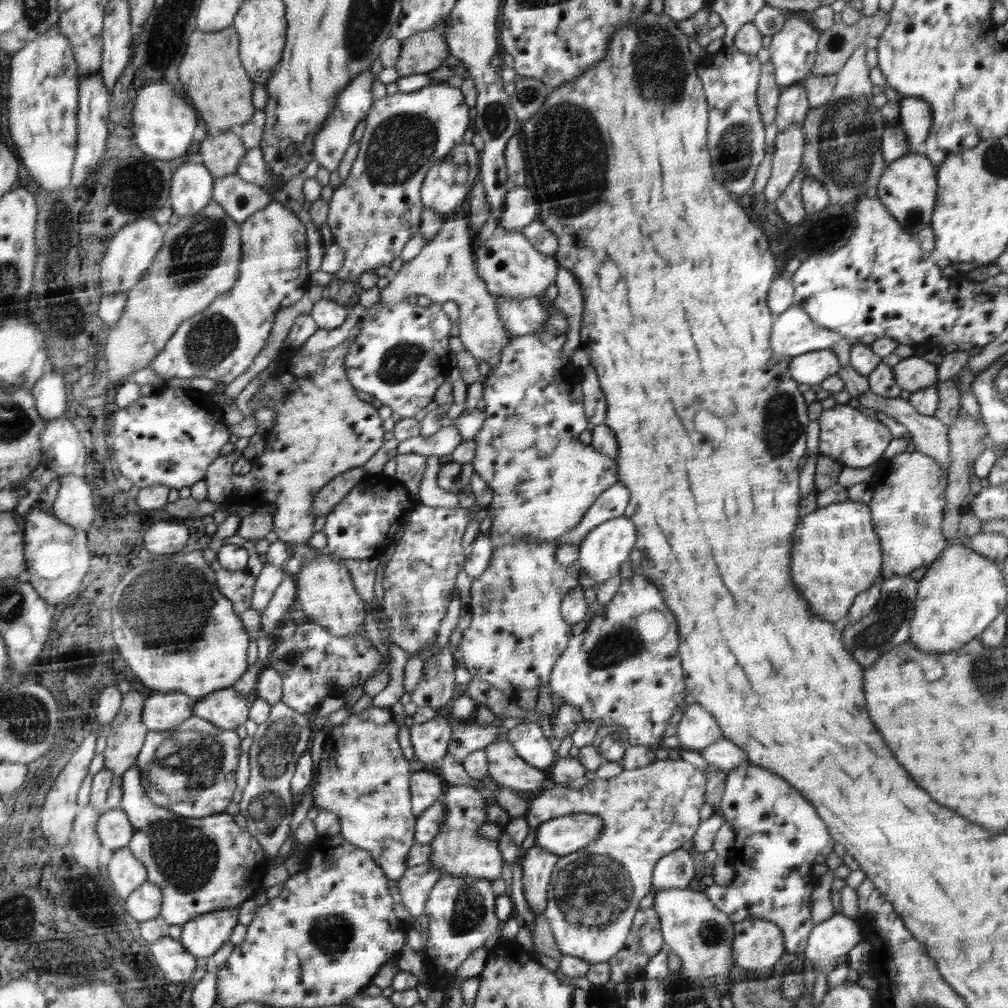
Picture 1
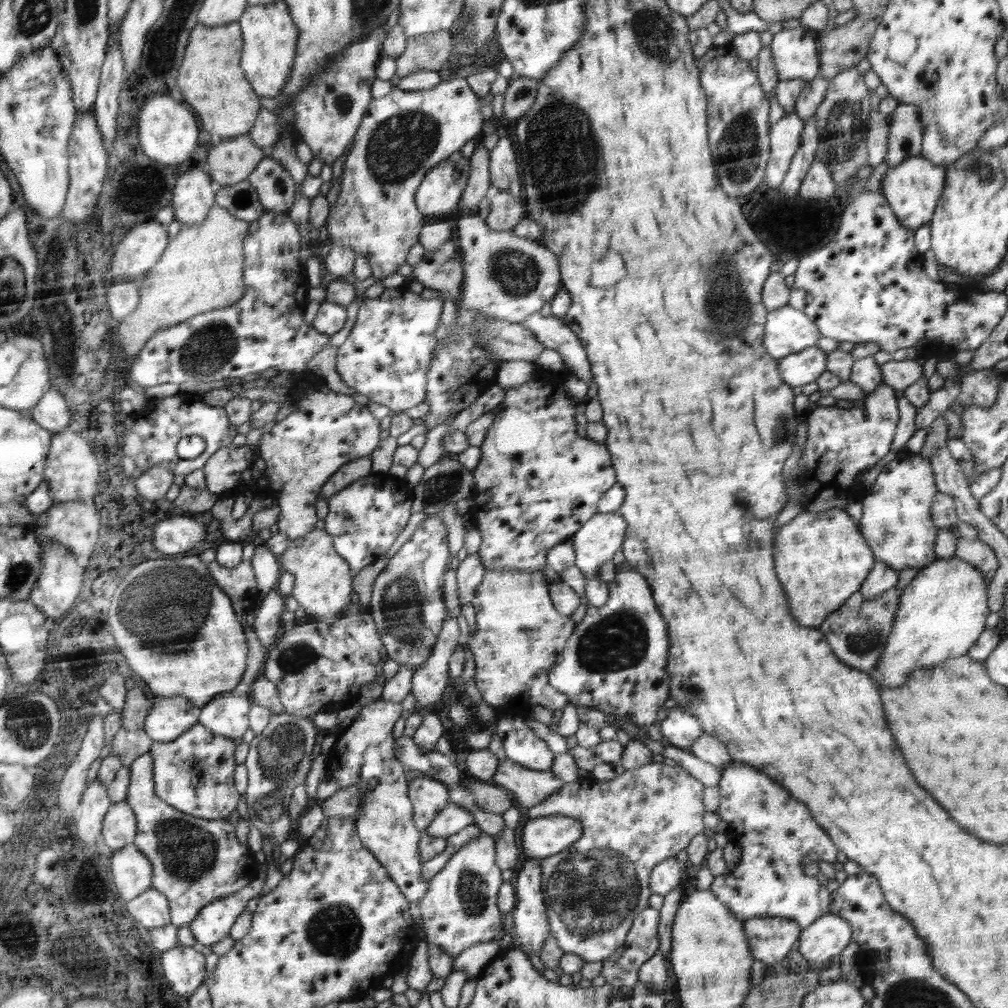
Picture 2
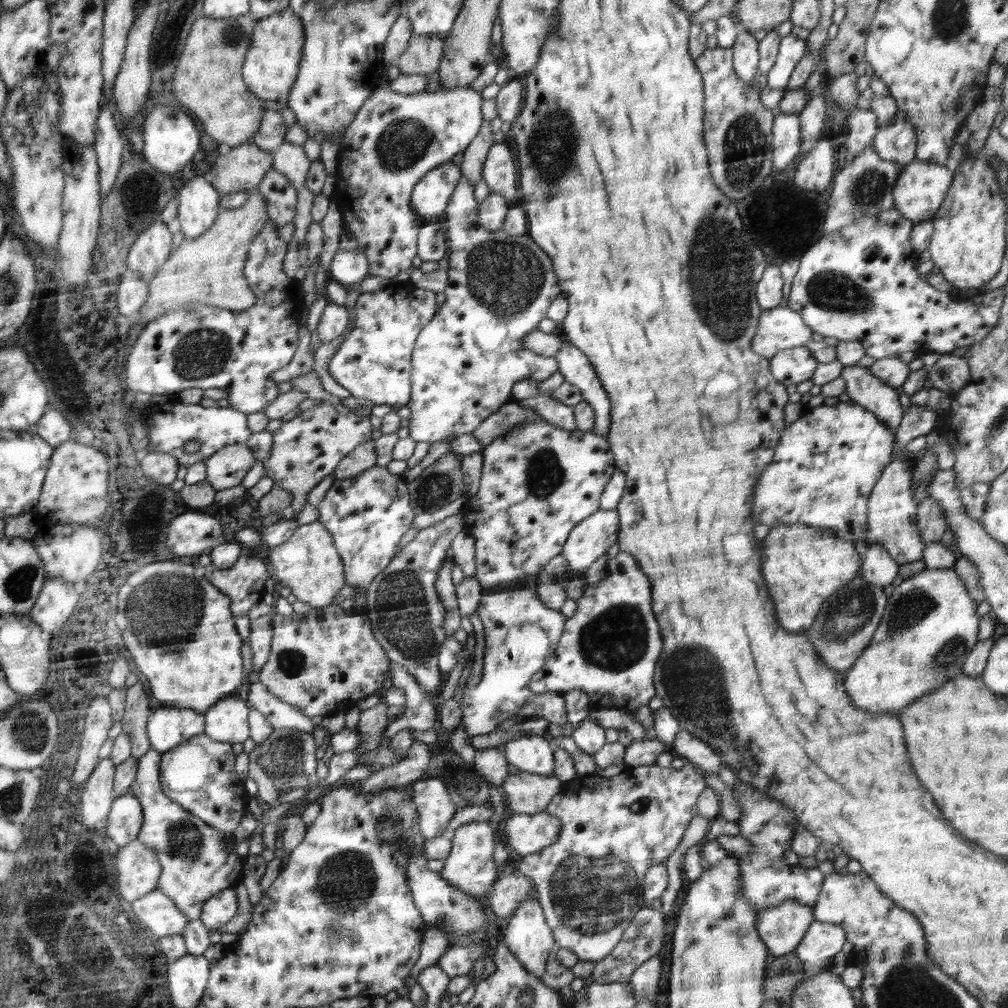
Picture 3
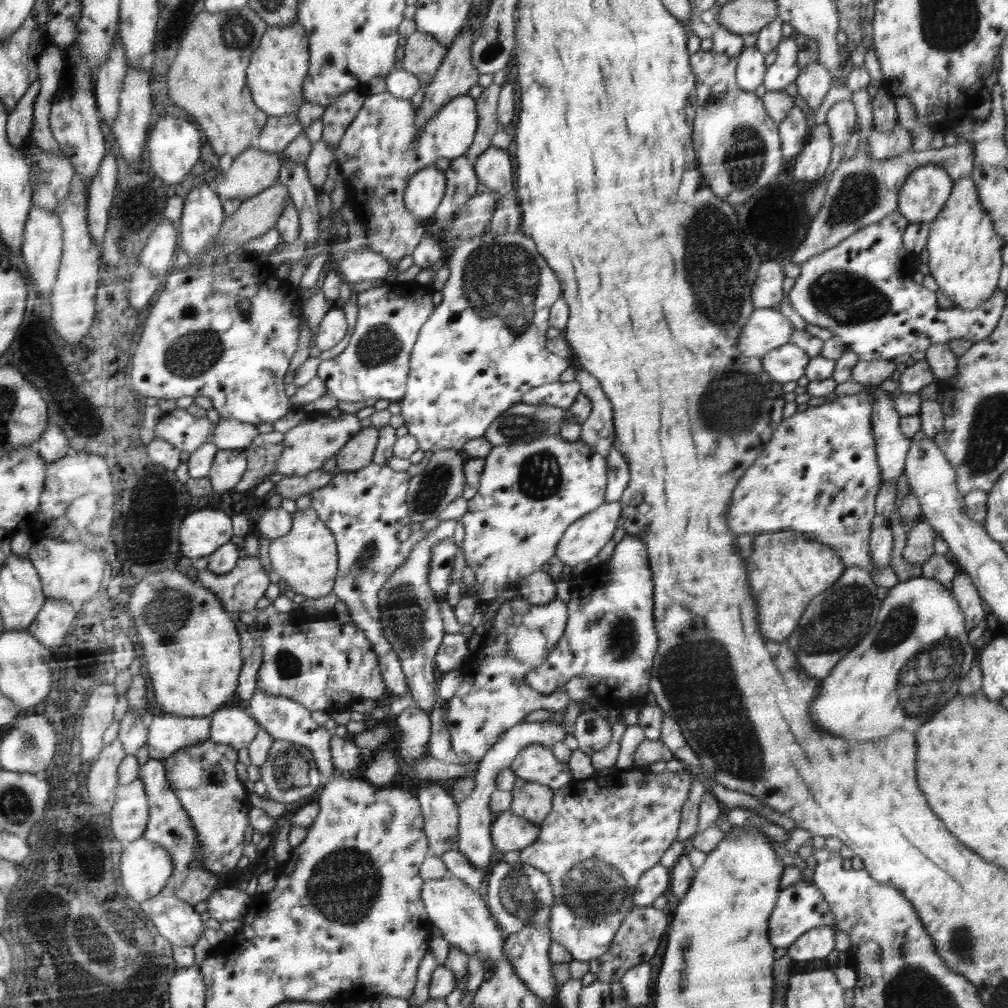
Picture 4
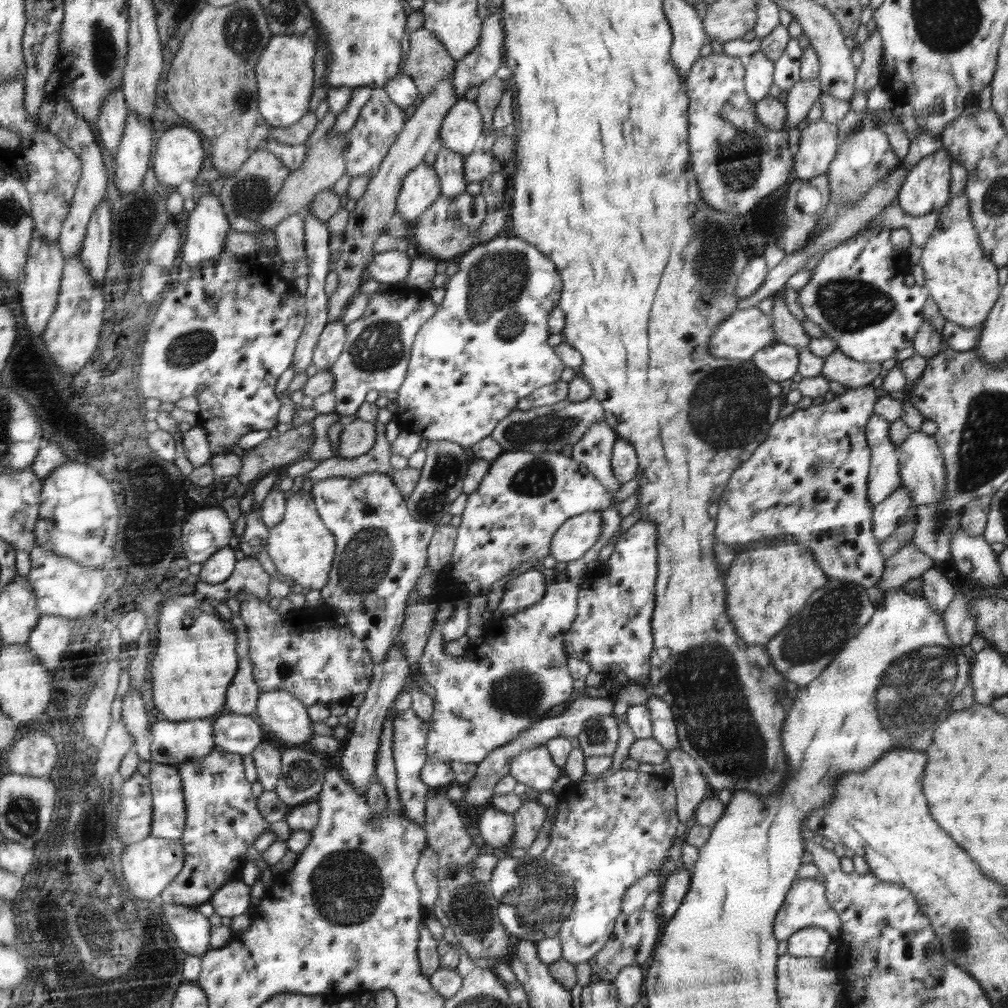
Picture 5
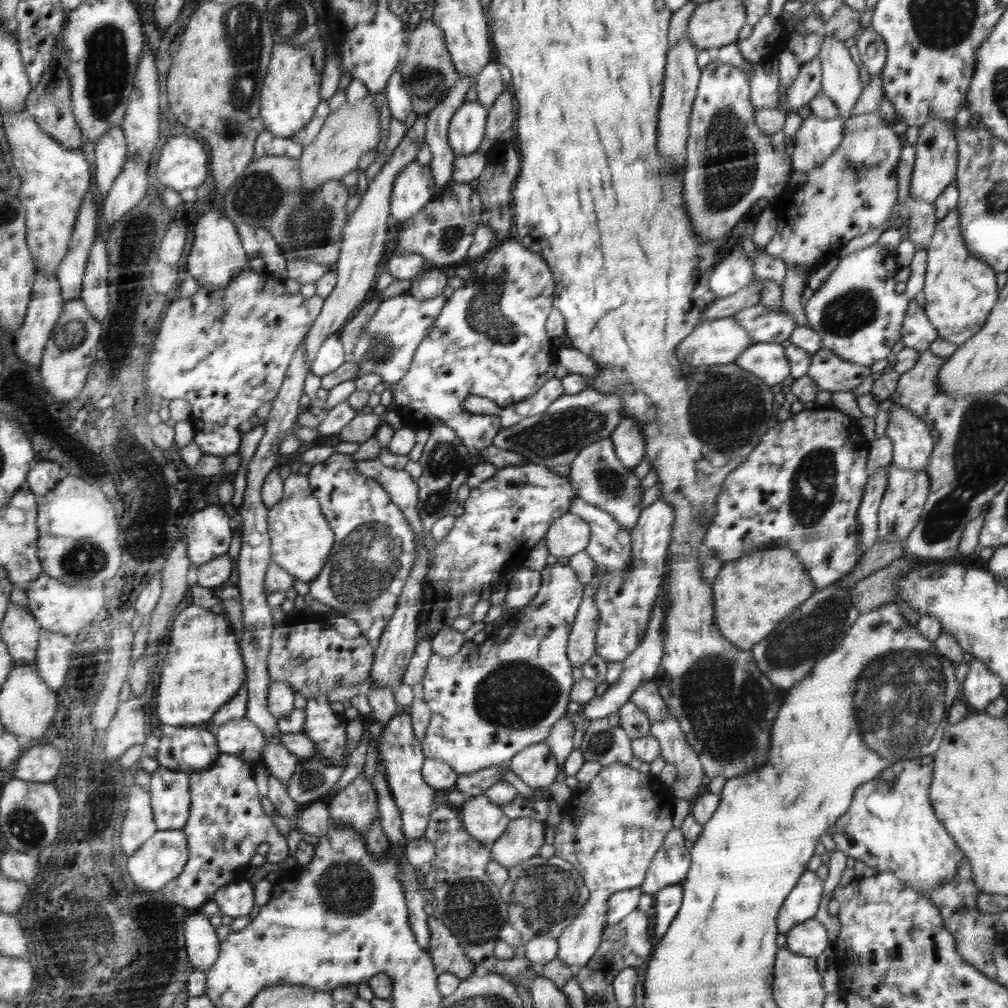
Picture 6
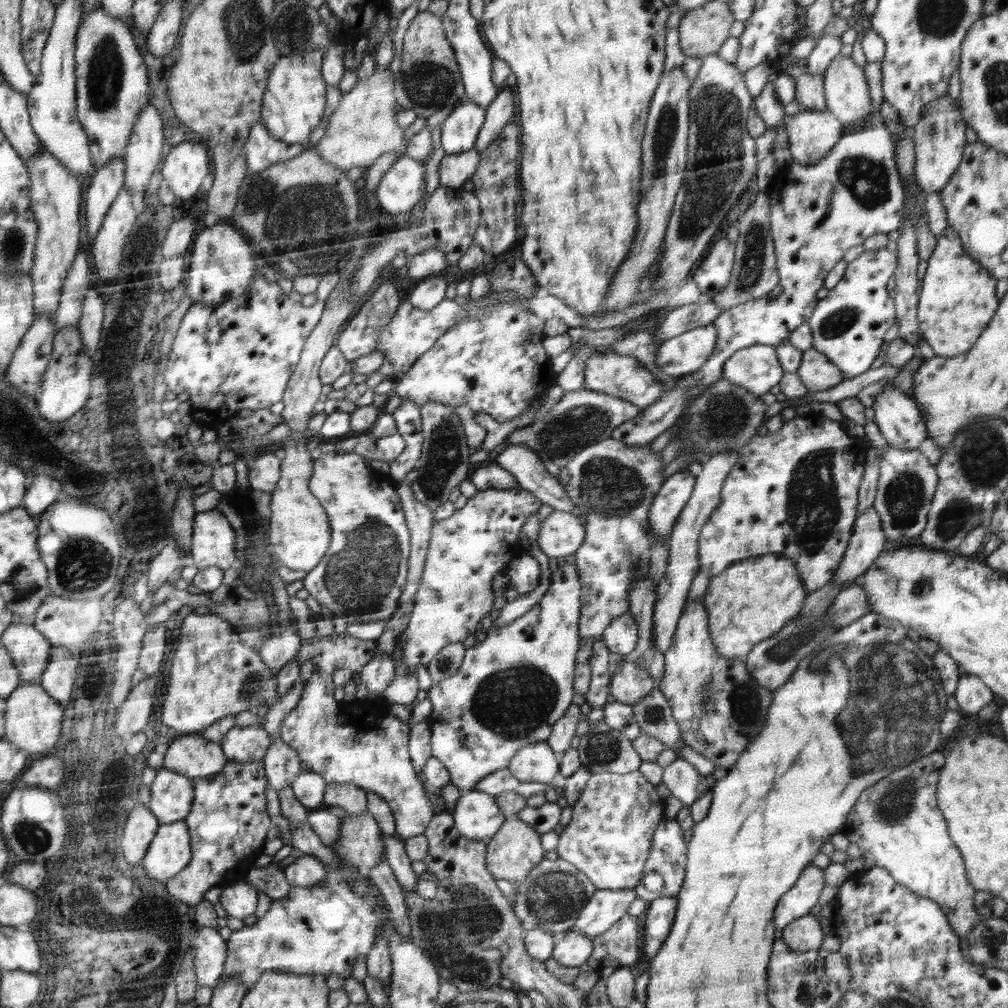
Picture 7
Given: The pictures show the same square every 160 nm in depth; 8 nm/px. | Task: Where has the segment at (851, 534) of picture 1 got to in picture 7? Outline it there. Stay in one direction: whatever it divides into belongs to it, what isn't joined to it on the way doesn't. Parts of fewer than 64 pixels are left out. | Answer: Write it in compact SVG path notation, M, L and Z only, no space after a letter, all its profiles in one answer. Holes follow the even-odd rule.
M764 554L760 557L737 561L736 564L730 565L724 572L712 578L701 598L709 613L709 631L714 647L718 648L722 657L745 662L755 645L774 636L799 614L807 595L808 592L804 588L796 565L783 555Z

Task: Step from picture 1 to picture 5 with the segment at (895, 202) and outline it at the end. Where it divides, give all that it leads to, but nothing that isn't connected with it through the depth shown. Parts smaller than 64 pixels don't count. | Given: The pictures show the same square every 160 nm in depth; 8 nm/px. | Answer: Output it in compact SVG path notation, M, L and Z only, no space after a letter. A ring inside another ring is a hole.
M943 147L921 159L912 170L908 171L898 192L898 201L901 210L911 216L925 216L930 212L939 212L950 201L950 164L953 158Z

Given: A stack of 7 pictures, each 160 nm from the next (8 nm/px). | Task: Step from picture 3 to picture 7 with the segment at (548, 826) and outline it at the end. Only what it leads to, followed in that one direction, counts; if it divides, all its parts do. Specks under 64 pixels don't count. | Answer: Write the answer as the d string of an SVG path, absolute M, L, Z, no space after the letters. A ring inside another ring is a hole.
M471 789L461 792L455 808L450 810L456 819L457 829L469 839L488 842L496 836L506 818L500 804L491 795Z

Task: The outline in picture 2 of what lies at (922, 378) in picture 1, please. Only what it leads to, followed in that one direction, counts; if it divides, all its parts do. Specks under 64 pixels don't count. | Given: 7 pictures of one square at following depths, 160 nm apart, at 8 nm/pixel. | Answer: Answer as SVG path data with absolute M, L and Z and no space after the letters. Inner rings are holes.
M915 355L902 361L891 359L881 365L881 373L883 382L896 391L903 391L924 377L922 374L922 365L916 363Z

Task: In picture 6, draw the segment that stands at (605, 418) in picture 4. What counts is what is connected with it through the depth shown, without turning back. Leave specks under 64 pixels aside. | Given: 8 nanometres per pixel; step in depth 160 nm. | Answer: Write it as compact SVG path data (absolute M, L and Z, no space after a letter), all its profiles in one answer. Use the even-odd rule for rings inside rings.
M610 438L589 444L580 451L571 463L568 477L572 479L570 486L573 486L573 491L582 500L597 506L600 510L608 511L613 519L628 531L637 526L637 521L644 511L642 508L644 489L640 487L641 480L634 471L627 469L617 457Z

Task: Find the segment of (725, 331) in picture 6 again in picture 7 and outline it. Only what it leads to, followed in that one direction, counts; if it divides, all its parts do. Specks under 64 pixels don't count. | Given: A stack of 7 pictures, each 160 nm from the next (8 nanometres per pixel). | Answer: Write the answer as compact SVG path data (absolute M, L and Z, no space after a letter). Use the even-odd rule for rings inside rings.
M699 326L660 343L657 369L676 379L694 373L708 362L717 345L717 327Z

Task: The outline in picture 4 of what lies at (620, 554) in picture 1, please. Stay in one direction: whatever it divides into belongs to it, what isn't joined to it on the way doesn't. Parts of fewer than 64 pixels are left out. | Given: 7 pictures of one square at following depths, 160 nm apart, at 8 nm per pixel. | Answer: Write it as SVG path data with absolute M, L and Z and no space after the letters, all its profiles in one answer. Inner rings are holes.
M618 501L605 503L593 510L594 514L585 514L582 522L574 521L570 530L566 529L566 538L562 546L557 546L555 554L565 565L578 566L598 554L598 550L608 544L612 538L622 513L622 503Z

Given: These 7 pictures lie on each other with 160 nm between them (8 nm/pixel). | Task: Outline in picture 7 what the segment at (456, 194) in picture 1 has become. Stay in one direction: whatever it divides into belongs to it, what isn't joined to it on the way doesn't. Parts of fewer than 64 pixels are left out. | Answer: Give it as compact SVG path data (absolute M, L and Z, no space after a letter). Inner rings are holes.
M401 156L382 176L382 180L374 192L380 207L394 216L410 214L412 208L424 198L425 175L425 166L420 161L408 156Z

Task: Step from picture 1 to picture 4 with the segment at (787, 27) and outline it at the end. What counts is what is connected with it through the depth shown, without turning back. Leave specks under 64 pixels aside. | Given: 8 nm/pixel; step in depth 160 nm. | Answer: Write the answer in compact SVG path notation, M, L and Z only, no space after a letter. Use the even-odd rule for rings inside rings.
M785 37L777 44L775 62L771 64L763 78L767 91L783 90L799 75L797 54L798 44L792 37Z

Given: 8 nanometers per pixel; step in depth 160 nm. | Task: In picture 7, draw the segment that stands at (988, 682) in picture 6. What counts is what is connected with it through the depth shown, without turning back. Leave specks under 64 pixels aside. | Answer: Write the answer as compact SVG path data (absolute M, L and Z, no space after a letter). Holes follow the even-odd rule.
M965 674L959 679L954 697L960 706L959 711L970 715L978 714L984 706L997 700L980 677Z

